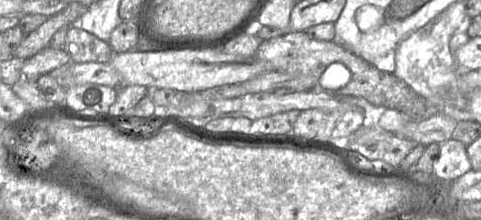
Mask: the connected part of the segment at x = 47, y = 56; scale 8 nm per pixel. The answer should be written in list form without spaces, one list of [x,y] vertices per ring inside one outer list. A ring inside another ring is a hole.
[[[48,46],[30,58],[25,59],[22,68],[23,79],[36,80],[58,67],[71,63],[69,54],[64,49]]]

